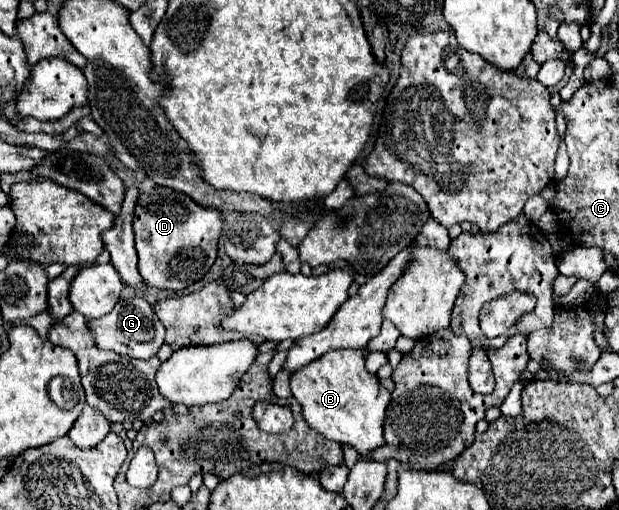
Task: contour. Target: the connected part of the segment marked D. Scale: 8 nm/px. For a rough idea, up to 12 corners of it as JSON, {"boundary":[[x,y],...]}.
{"boundary":[[166,187],[134,207],[138,271],[180,291],[216,261],[222,213]]}

